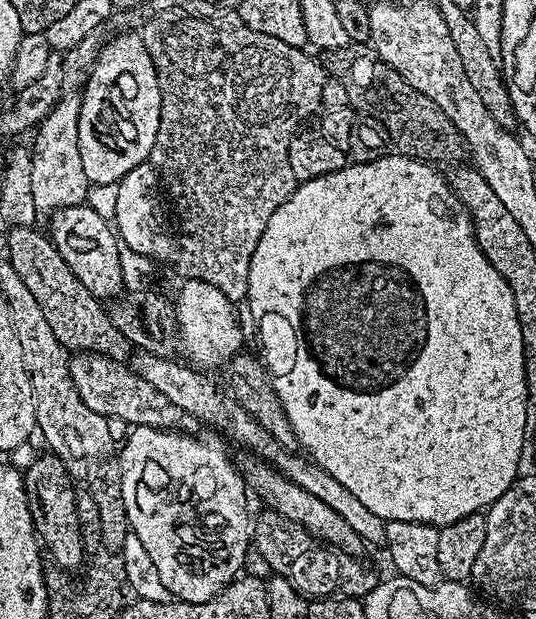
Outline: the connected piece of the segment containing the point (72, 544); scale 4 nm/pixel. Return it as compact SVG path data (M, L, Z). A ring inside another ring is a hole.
M46 451L43 454L43 457L36 458L27 469L24 469L28 507L32 511L34 531L49 560L51 557L54 560L51 562L57 568L75 571L74 569L81 567L82 560L87 560L88 557L84 539L80 539L80 519L76 519L76 481L55 453Z

